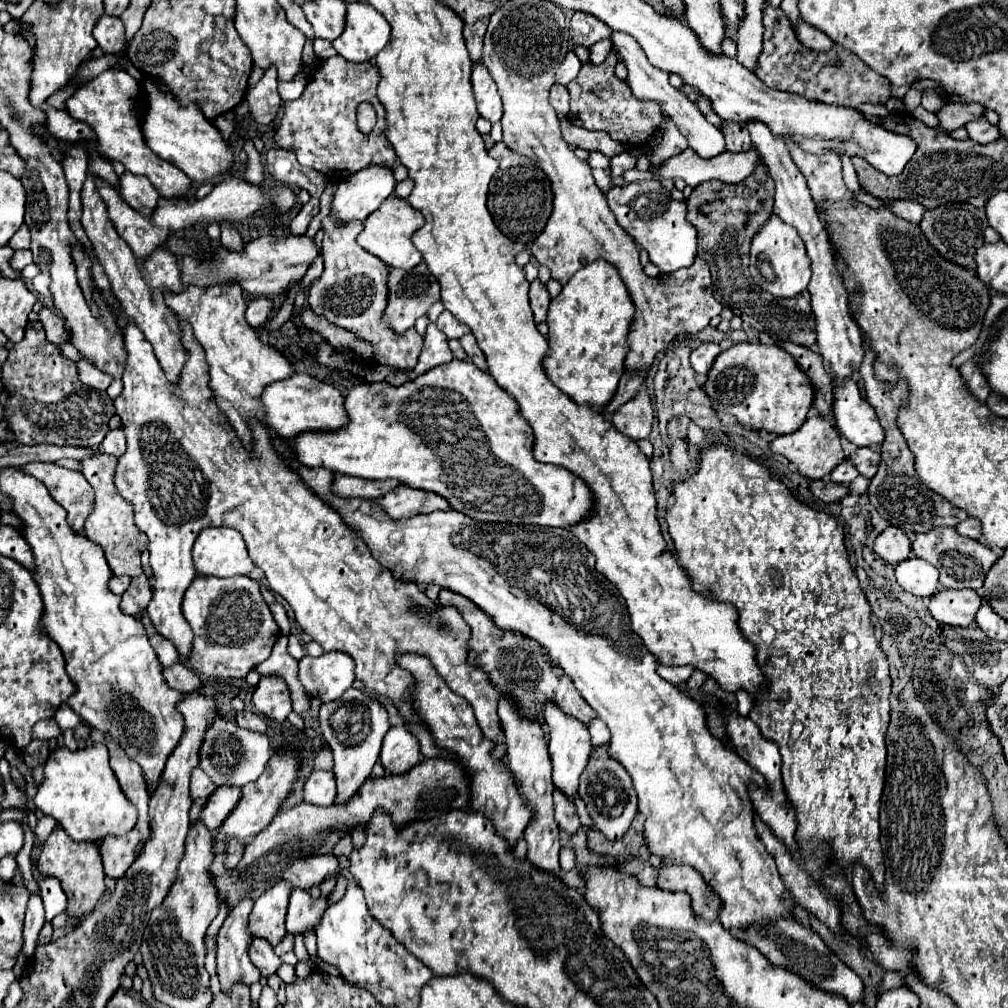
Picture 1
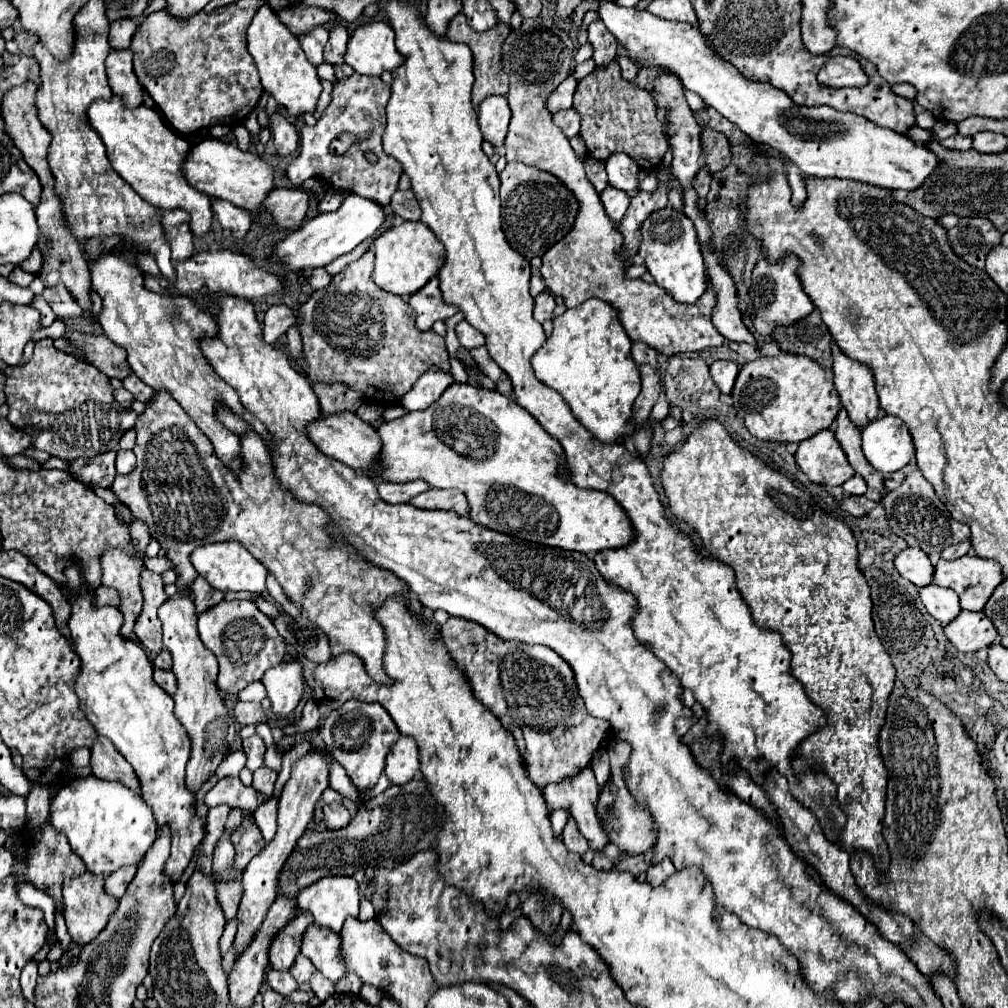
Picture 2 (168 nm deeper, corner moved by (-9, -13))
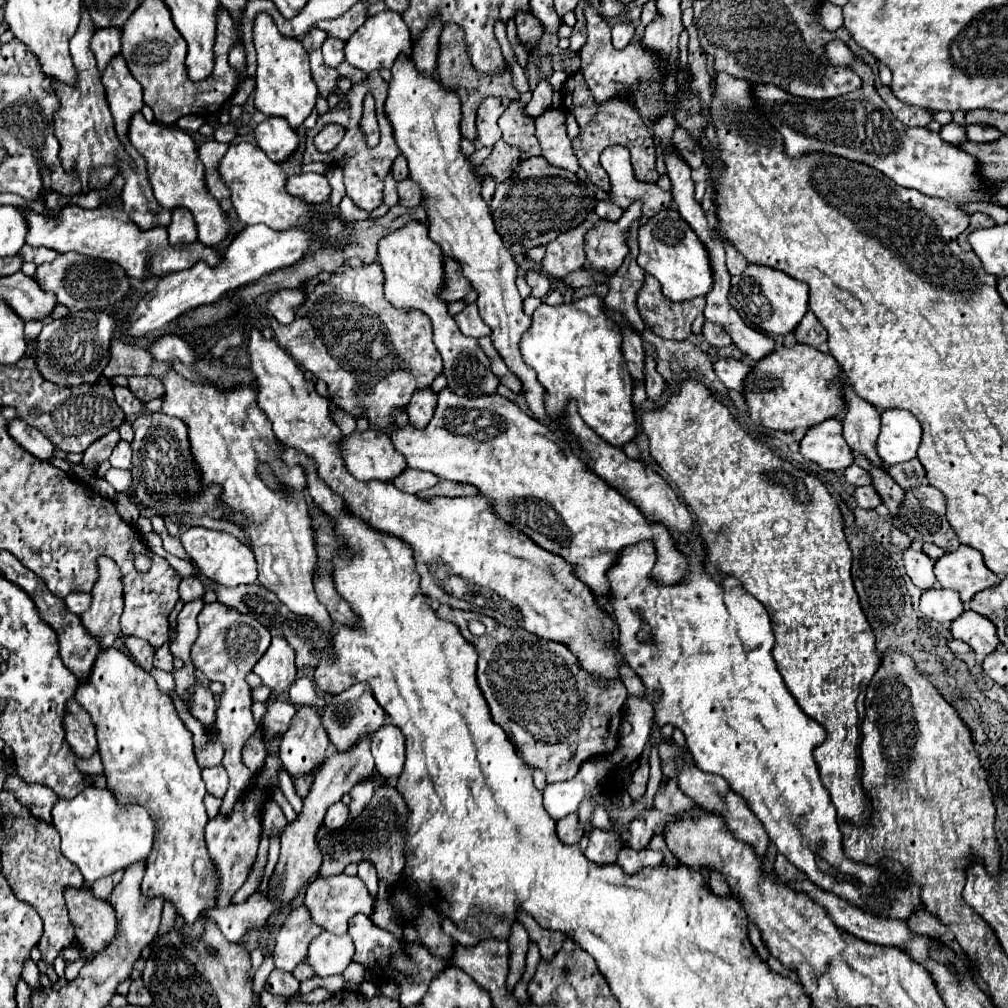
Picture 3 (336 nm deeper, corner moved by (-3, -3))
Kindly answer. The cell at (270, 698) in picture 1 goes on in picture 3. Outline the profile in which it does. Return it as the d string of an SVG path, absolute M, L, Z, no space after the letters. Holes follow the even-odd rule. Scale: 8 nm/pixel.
M272 637L272 645L254 665L254 673L272 693L284 693L296 681L296 653L284 637Z

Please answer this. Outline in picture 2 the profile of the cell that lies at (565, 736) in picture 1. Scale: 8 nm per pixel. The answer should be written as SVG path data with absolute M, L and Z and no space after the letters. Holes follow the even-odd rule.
M586 767L586 771L578 773L576 777L564 779L562 783L546 785L542 793L544 793L546 803L552 809L566 807L572 813L572 817L578 823L580 833L588 839L590 849L602 851L610 843L596 815L598 789L596 789L594 773L590 767Z

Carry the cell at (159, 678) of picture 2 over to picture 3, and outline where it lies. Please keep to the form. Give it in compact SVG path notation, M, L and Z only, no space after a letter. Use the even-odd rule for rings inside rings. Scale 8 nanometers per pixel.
M126 637L126 647L128 647L130 657L132 657L140 667L144 667L148 673L154 669L154 665L152 665L154 647L152 647L148 641L138 639L138 637Z

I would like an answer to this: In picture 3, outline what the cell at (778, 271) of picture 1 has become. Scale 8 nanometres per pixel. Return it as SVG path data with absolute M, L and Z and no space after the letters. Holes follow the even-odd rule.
M750 263L742 271L742 275L732 277L730 293L734 301L738 303L740 311L744 313L744 321L756 331L784 335L792 331L808 311L808 285L806 283L800 283L778 269L756 265L756 263Z

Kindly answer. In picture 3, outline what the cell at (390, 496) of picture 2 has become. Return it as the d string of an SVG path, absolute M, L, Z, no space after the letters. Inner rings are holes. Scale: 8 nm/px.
M404 469L398 477L394 477L390 483L394 487L398 487L404 493L418 493L422 489L428 489L432 485L436 485L440 479L432 473L426 471L416 471L416 469Z

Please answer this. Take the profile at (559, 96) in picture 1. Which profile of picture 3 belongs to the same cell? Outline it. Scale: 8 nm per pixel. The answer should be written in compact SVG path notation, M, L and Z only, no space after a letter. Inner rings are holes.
M562 107L548 109L536 117L536 137L542 145L542 155L556 167L578 171L580 163L572 149L572 139L566 135L566 111Z

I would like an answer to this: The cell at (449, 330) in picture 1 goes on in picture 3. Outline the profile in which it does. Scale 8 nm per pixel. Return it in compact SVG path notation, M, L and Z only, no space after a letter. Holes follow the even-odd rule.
M474 303L468 305L464 311L460 311L454 319L456 319L458 329L460 329L464 335L468 335L468 337L476 337L476 339L478 339L478 337L490 333L490 327L484 325L484 321L482 321L480 315L478 315L478 307L476 307Z

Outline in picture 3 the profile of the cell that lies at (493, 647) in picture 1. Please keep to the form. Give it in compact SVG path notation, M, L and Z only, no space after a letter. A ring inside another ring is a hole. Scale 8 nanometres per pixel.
M440 605L436 615L444 621L456 623L460 627L462 637L474 645L474 649L478 651L478 687L482 689L488 701L492 719L506 731L508 739L514 743L518 755L526 761L528 767L544 769L548 783L572 779L588 757L608 755L618 747L618 727L622 721L620 711L628 697L620 681L612 683L608 689L602 689L594 683L594 679L588 673L584 673L578 667L576 657L570 653L566 645L540 639L524 629L504 627L498 621L488 619L480 613L470 613L452 609L448 605ZM470 619L482 621L486 625L486 633L480 637L472 635L468 631Z

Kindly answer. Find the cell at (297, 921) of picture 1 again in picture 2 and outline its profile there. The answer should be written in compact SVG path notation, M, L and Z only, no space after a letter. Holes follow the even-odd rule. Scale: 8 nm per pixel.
M312 925L302 939L302 955L306 955L316 969L332 983L340 981L346 973L346 963L342 959L342 939L332 931Z

